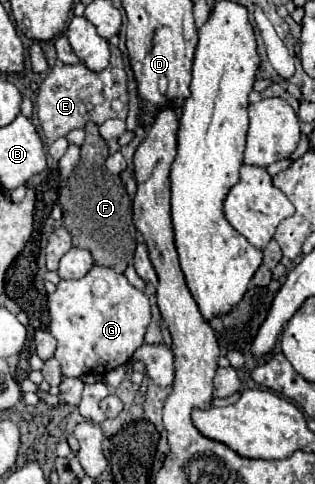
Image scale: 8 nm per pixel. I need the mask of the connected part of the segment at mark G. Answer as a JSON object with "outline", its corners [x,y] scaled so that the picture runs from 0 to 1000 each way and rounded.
{"outline":[[[298,548],[260,576],[235,581],[190,581],[178,589],[178,605],[152,614],[152,647],[159,647],[159,688],[178,696],[184,717],[171,738],[197,754],[197,775],[210,779],[254,779],[279,771],[343,771],[375,754],[394,754],[432,717],[457,709],[463,676],[476,671],[476,622],[457,601],[432,597],[406,585],[387,564],[368,564],[349,552]]]}

